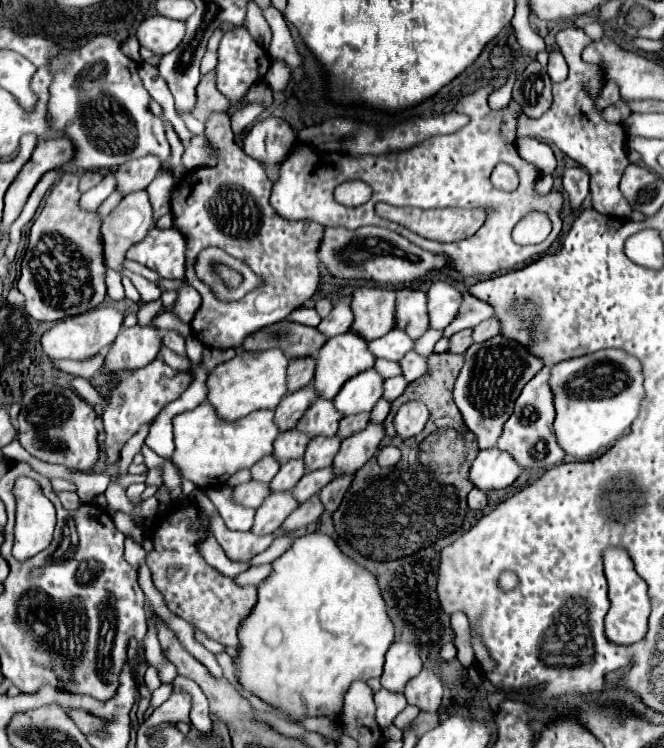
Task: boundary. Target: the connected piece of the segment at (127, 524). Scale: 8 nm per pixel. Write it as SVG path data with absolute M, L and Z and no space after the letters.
M120 510L114 512L112 520L114 520L114 524L116 524L116 528L120 532L124 532L124 534L138 534L138 528L132 524L132 520L130 520L130 516L126 512L120 512Z

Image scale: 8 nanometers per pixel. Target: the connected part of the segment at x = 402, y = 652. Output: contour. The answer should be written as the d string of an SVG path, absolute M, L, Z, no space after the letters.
M394 642L386 652L382 686L390 692L404 692L404 682L422 670L418 646L412 642Z

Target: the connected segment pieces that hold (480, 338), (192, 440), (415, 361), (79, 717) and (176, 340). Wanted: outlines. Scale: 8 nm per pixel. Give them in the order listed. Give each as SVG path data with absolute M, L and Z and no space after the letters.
M488 318L484 322L480 322L474 328L474 342L486 342L488 338L494 338L500 334L500 320L498 318Z
M210 402L182 412L172 420L174 436L174 462L184 478L192 480L198 488L208 488L208 482L222 486L240 468L252 468L256 460L272 454L274 440L280 430L274 422L274 410L256 410L246 418L234 422L222 420Z
M412 352L412 354L406 354L402 360L400 360L400 366L402 366L402 376L408 378L408 382L412 380L418 380L422 374L426 374L428 370L428 356L422 356L418 352Z
M72 712L72 720L76 722L76 726L82 730L82 732L90 732L90 730L98 730L102 724L98 718L92 718L90 714L84 714L84 712Z
M166 332L164 338L162 338L162 342L164 342L164 346L168 346L172 352L176 352L176 354L180 354L180 356L186 356L186 342L184 342L184 338L182 338L180 334L176 334L176 332Z

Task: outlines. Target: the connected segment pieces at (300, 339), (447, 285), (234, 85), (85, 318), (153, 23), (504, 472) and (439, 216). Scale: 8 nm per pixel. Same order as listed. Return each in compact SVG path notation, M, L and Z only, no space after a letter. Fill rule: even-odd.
M288 320L278 322L276 326L266 326L264 330L258 330L252 334L252 338L244 340L244 350L268 350L268 348L280 348L288 358L292 356L312 356L324 346L324 334L318 328L292 324Z
M452 280L432 282L428 290L428 314L430 328L446 328L458 314L462 304L462 292Z
M230 28L224 32L218 48L218 64L216 64L216 86L218 90L228 96L232 102L238 102L246 90L266 76L270 68L270 56L268 52L254 42L250 32L246 28Z
M100 306L100 308L92 308L84 314L72 316L72 318L64 318L60 322L56 322L50 330L44 332L42 336L42 350L52 358L52 360L86 360L98 352L102 352L104 348L108 348L114 338L118 336L120 328L122 328L122 320L124 314L118 312L116 308L110 306Z
M150 16L140 24L136 38L140 46L156 52L158 56L164 56L182 42L184 34L186 34L184 22L166 16Z
M488 448L480 450L478 458L472 462L470 480L484 490L500 490L514 484L522 472L524 468L508 452Z
M378 204L376 206L376 214L386 218L386 220L392 220L392 222L398 222L406 228L410 228L412 232L424 236L424 238L430 238L430 240L438 240L438 242L458 242L458 240L464 240L464 238L470 238L474 232L478 232L478 228L486 222L488 218L488 212L486 208L472 208L472 210L466 210L466 208L440 208L440 210L422 210L422 208L396 208L396 206L390 206L390 204Z

